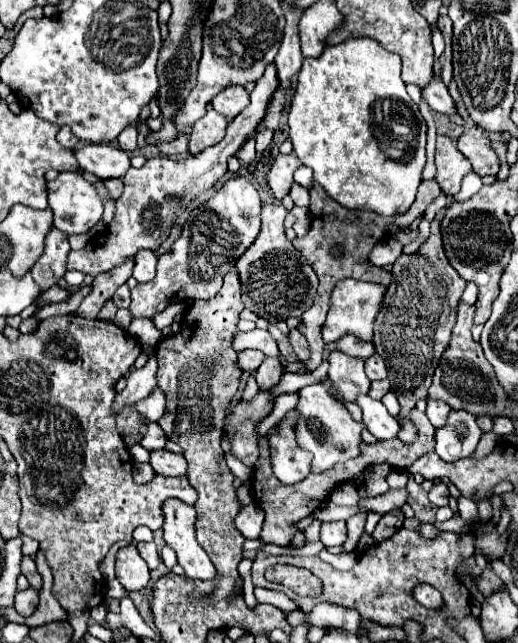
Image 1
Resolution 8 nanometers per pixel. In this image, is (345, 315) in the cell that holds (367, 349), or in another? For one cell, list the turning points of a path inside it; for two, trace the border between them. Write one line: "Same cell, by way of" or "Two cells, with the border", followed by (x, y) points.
Two cells, with the border (326, 344), (338, 341), (340, 337), (346, 335), (355, 335), (356, 337), (358, 337), (358, 339), (361, 339), (362, 341), (373, 342)

